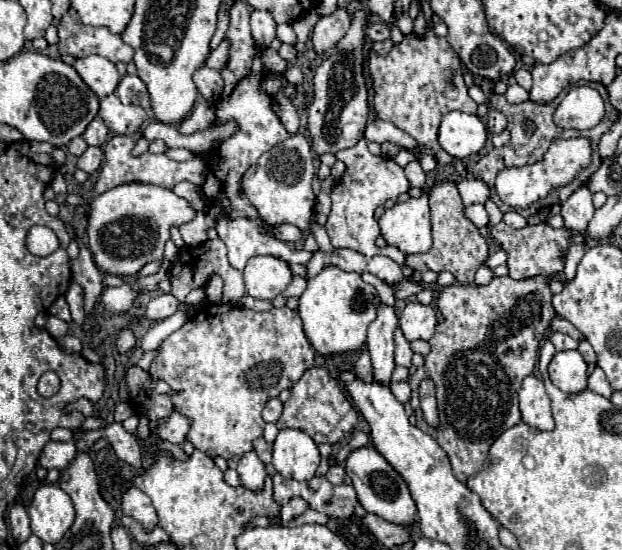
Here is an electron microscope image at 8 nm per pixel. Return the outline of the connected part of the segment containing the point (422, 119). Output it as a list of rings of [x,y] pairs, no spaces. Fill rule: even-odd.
[[[432,29],[424,37],[406,35],[400,45],[394,45],[388,57],[370,53],[370,75],[374,83],[374,109],[384,121],[392,121],[420,145],[436,151],[438,165],[446,165],[452,157],[440,151],[438,125],[450,111],[476,113],[476,103],[468,97],[468,87],[462,79],[460,57],[452,51],[444,37],[436,37]]]

